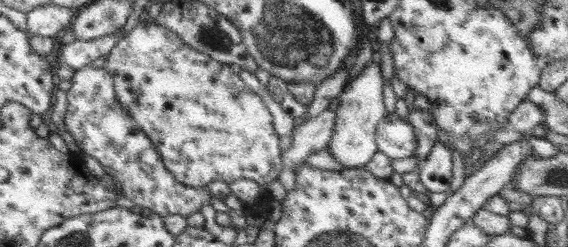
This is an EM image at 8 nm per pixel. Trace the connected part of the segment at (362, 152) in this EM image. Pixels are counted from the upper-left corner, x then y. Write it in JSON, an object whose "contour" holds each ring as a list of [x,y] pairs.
{"contour":[[[369,63],[367,69],[363,71],[363,75],[359,75],[341,93],[341,105],[337,109],[339,119],[337,119],[337,129],[333,133],[333,141],[329,141],[329,153],[345,171],[365,169],[379,153],[377,127],[389,115],[385,109],[385,101],[383,101],[385,99],[383,97],[383,83],[385,83],[385,75],[383,75],[381,65]]]}

